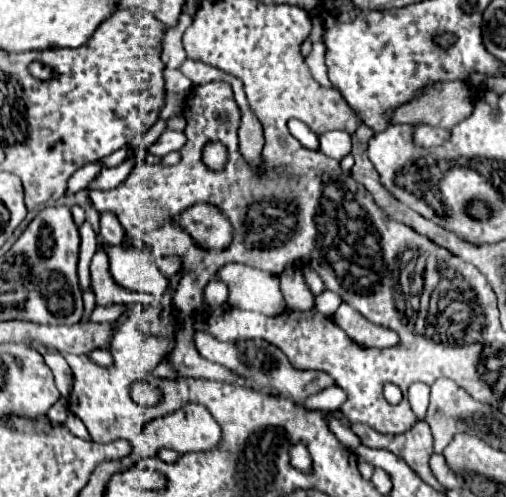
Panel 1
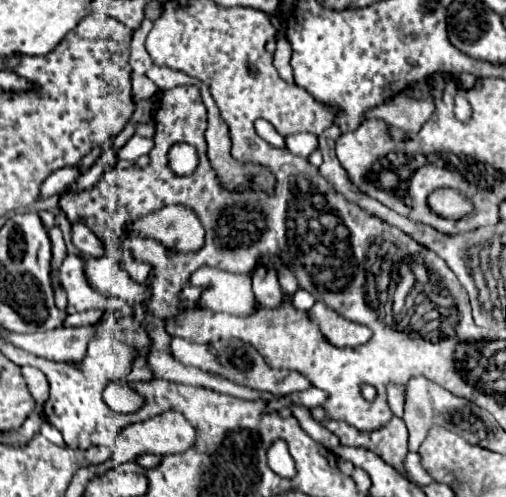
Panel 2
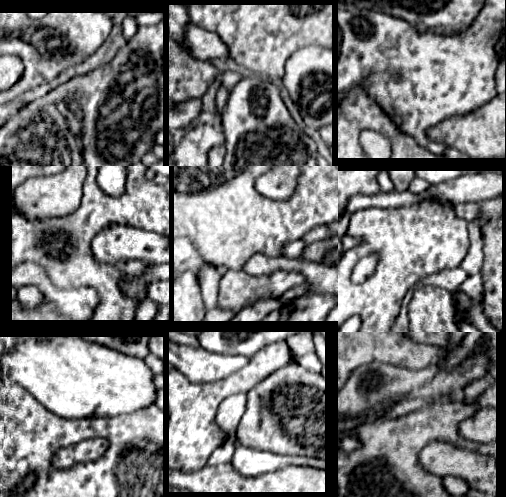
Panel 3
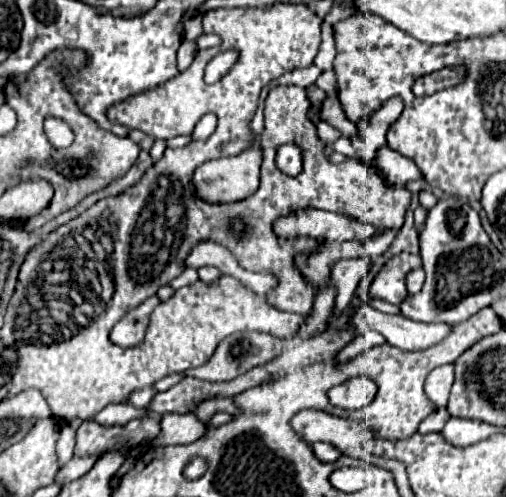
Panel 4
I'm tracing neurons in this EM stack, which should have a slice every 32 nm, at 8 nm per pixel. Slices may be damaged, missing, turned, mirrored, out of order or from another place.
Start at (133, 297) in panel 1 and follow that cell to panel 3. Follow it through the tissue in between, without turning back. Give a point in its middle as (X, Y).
(191, 157)

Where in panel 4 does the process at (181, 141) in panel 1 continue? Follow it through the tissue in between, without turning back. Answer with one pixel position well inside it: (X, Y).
(343, 146)

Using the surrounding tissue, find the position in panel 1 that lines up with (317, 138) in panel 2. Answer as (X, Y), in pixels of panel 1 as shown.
(350, 139)

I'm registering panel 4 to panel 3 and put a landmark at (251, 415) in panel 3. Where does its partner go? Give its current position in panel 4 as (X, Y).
(461, 383)

